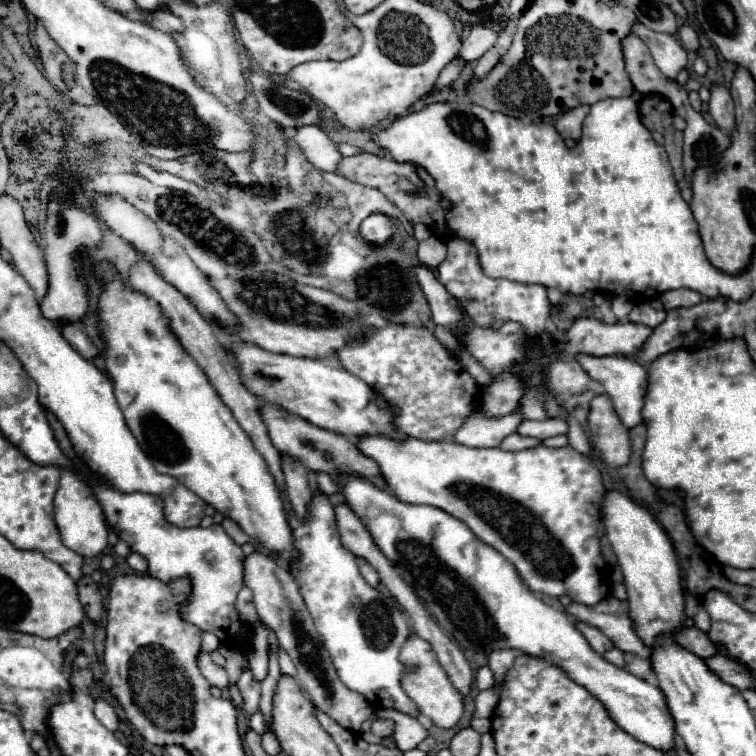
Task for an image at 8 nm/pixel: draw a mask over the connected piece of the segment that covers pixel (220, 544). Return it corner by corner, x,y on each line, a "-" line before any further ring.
87,478
87,482
91,484
97,500
101,502
109,526
119,534
121,540
125,540
131,546
133,552
147,558
147,562
149,562
147,572
153,578
163,580
163,582
171,582
171,580
181,578
181,576
191,576
193,578
193,594
191,594
191,600
187,602
187,606
181,606
181,616
187,622
195,624
197,628
213,632
221,640
221,644
237,646
239,644
239,628
243,628
243,624
239,620
239,614
235,612
235,598
237,598
239,590
243,588
243,560
245,560
245,554
243,554
241,546
235,544
223,532
223,528
219,524
213,524
209,528
203,528
203,526
177,528
177,526
169,524
165,520
165,516
163,516
163,500
161,500
161,496
141,494
141,492
123,494
123,492
113,490
105,482
93,482
91,478

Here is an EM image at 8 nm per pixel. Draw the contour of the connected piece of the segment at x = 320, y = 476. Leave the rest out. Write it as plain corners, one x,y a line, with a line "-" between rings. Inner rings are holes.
317,472
317,486
319,486
319,490
321,490
323,494
327,494
327,496
339,492
339,486
335,484
333,476
327,476
327,472

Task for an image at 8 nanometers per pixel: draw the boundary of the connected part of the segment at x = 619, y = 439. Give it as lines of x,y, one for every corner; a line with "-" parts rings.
601,394
591,400
591,438
595,448
601,452
603,460
613,466
625,466
629,462
631,444
629,430
621,424
611,398

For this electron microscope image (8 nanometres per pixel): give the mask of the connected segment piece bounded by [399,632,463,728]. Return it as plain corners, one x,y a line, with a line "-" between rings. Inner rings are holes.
411,632
409,638
405,640
403,648
401,648
399,660
405,666
401,684
403,684
403,690
407,692
407,696
415,702
415,706
425,716
429,716
433,720
433,724
437,724
439,728
453,728
457,724
457,720
461,718
461,714
463,714
463,696
451,684
447,672
439,664
431,646
425,640
419,640
419,636
415,636
415,632

